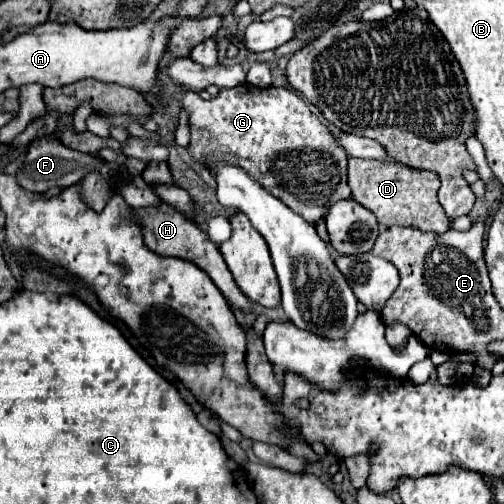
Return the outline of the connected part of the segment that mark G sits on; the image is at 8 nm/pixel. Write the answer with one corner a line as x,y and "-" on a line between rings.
241,84
239,88
221,90
219,96
211,100
203,100
195,92
177,92
177,100
183,108
189,110
189,124
191,124
191,144
189,152
195,160
209,164
203,158
203,150
211,150
225,160
237,162
245,172
249,172
257,182
261,182
273,196
283,200
285,204
297,212
309,224
317,224
321,218
327,216
329,208
339,202
351,198
351,188
347,184
347,154
335,142
329,128
309,110
309,106
289,88
257,88
251,84

